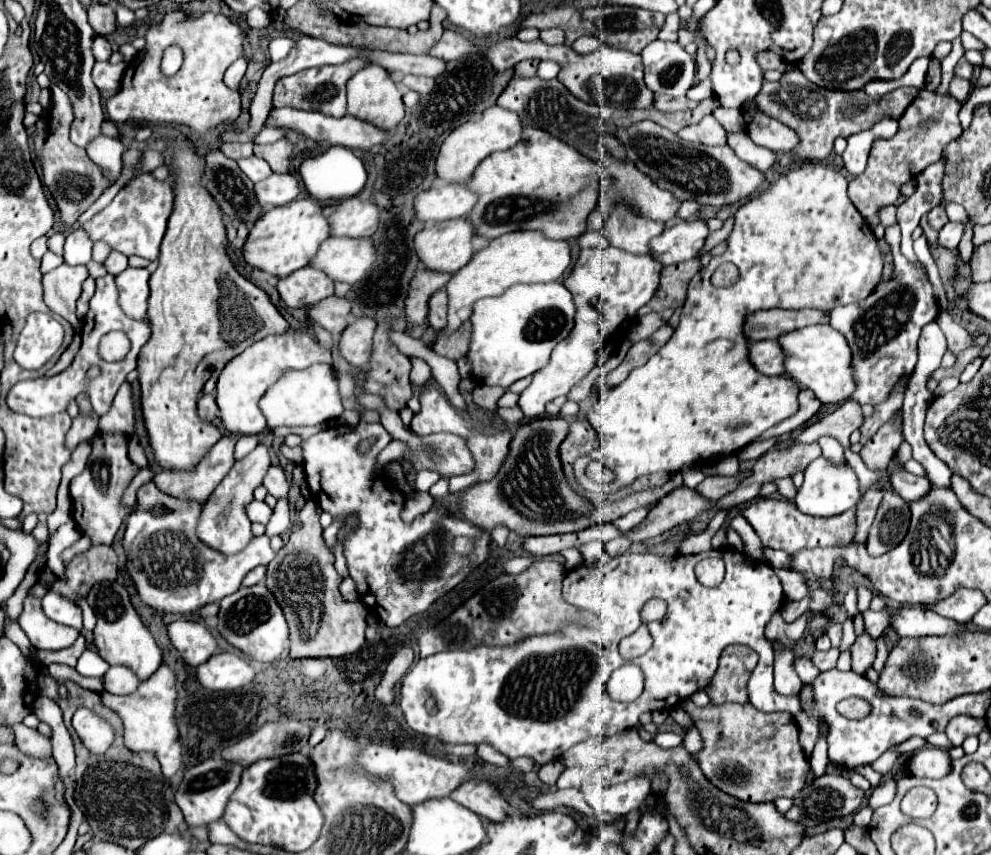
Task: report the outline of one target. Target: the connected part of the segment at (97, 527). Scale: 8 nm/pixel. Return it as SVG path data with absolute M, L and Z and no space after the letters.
M95 433L93 451L87 461L87 467L81 475L73 477L69 485L73 499L73 519L83 531L83 535L91 539L91 547L111 545L123 519L129 513L133 513L133 507L125 507L121 499L123 499L123 491L129 487L137 471L139 467L127 457L127 443L123 435Z

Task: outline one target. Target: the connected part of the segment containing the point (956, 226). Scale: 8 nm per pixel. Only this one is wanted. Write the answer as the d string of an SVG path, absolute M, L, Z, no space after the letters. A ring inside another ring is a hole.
M947 223L939 233L937 233L937 243L947 249L955 249L963 237L963 225L961 223Z

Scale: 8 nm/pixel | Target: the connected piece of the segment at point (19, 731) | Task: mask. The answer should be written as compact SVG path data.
M15 725L13 733L17 739L17 747L23 749L25 755L31 755L35 759L51 759L51 741L43 737L37 729Z

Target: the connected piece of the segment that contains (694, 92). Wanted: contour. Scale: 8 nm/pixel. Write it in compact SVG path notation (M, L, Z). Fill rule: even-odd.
M705 79L703 83L691 87L689 93L687 93L687 97L693 99L693 101L701 101L701 99L711 97L711 95L713 95L713 93L711 93L711 81L709 81L709 79Z

